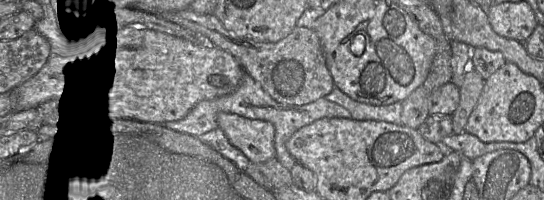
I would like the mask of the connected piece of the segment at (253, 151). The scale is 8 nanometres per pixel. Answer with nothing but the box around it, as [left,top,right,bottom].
[217,112,276,163]

